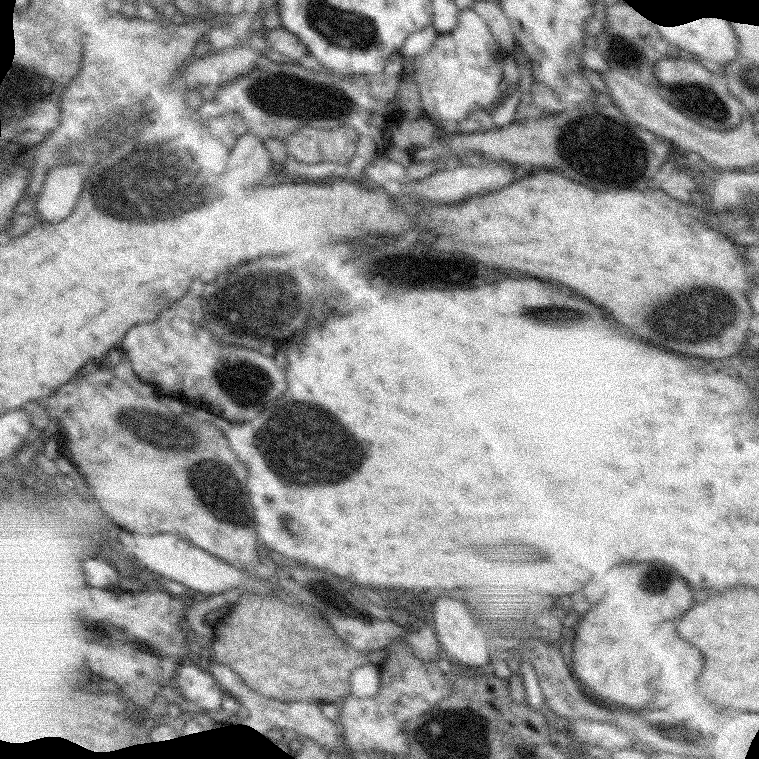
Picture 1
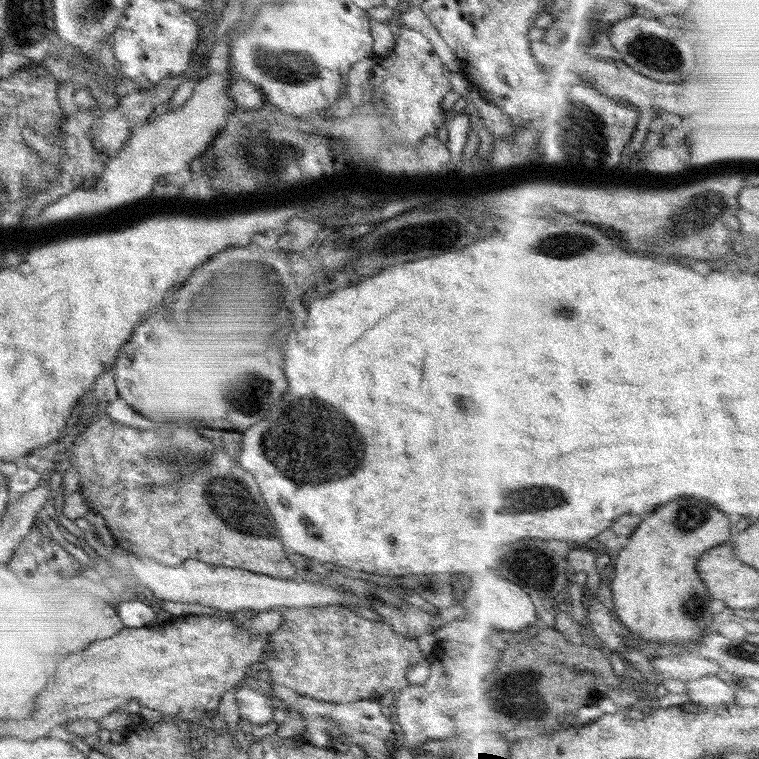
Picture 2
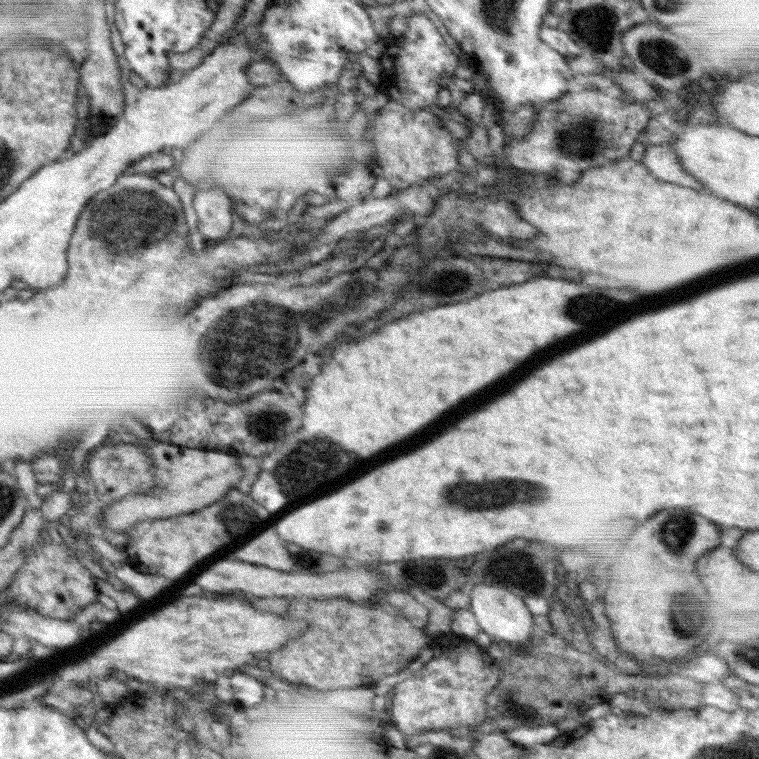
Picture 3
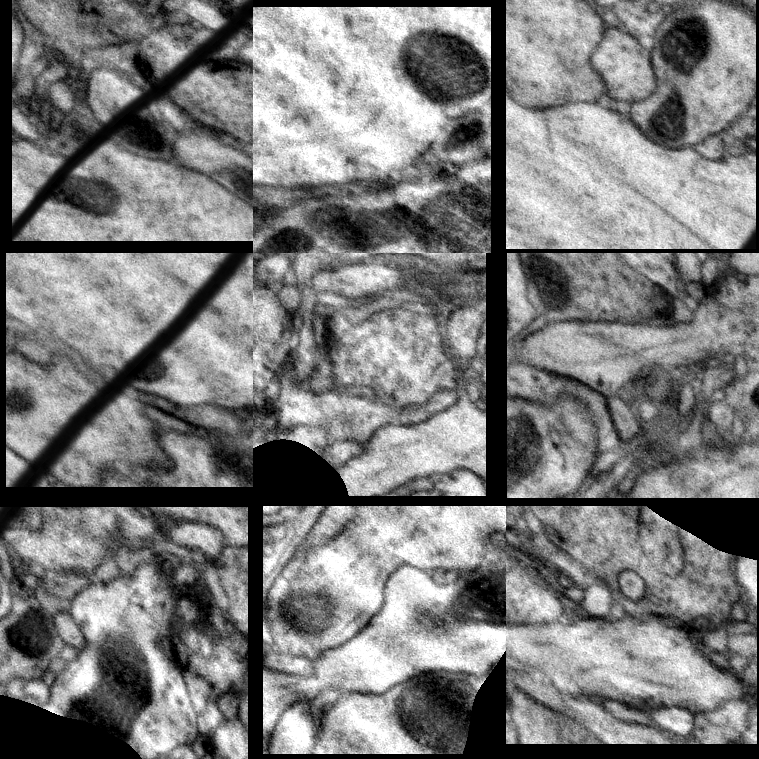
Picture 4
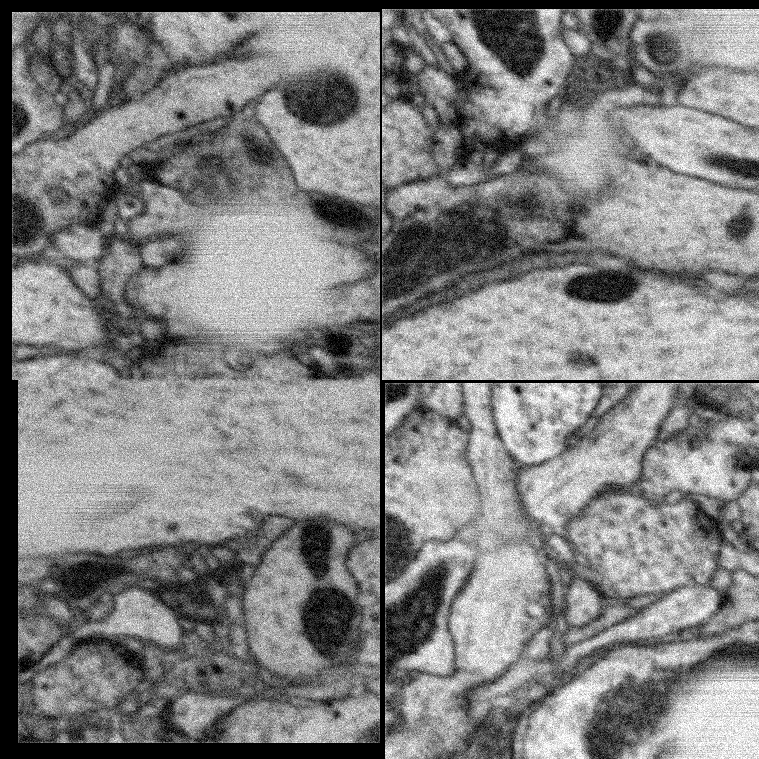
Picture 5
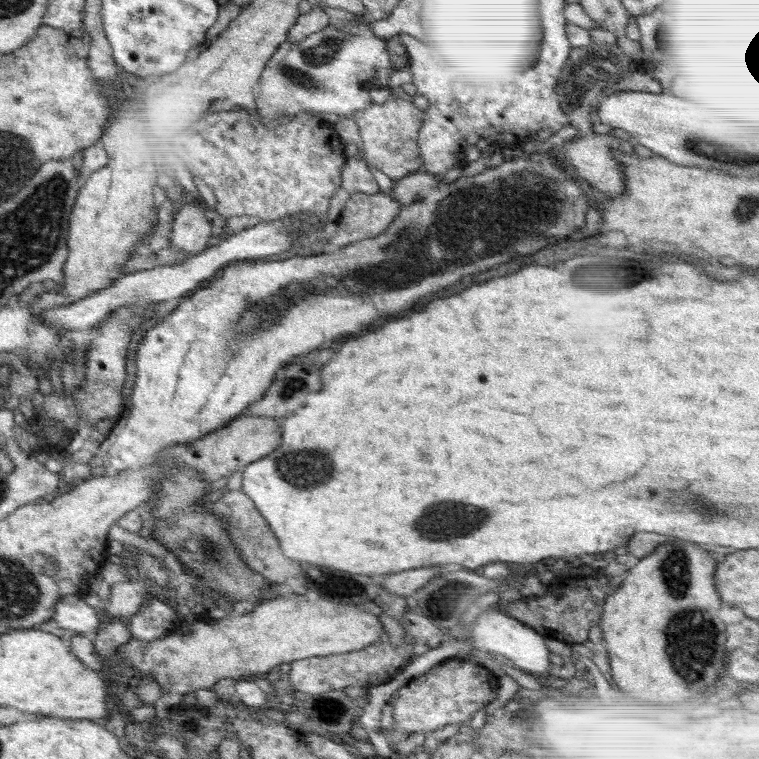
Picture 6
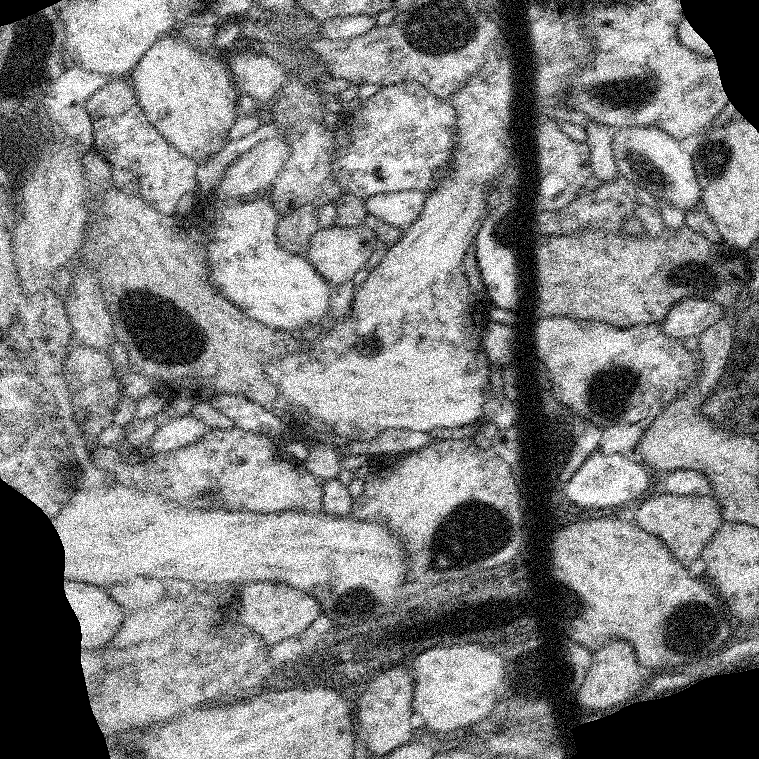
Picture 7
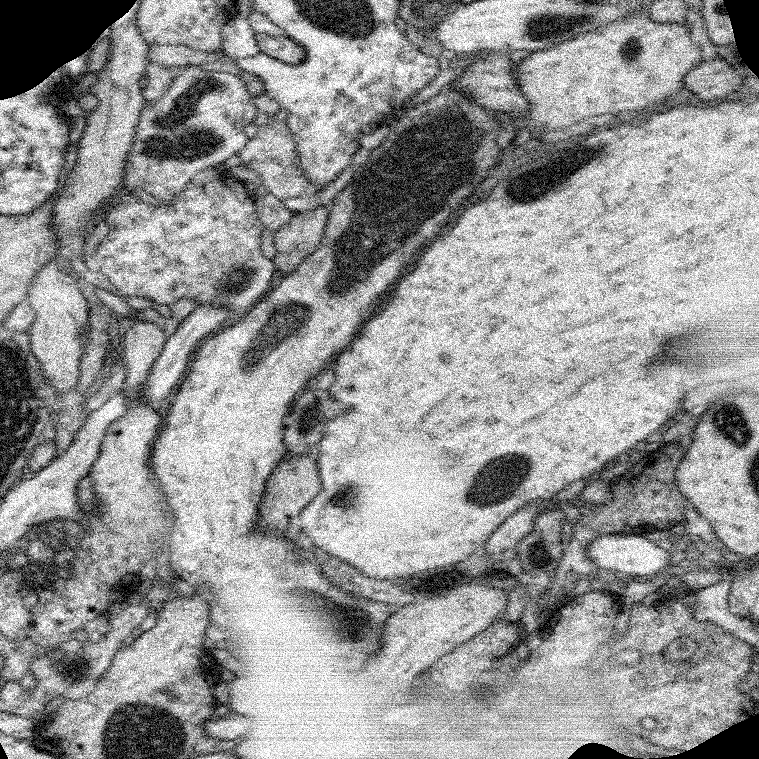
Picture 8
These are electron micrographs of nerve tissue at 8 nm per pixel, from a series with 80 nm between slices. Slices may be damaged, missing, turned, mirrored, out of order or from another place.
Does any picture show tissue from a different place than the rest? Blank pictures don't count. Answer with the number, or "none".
7

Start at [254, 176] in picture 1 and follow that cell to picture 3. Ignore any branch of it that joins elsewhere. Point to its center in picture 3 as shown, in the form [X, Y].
[213, 205]

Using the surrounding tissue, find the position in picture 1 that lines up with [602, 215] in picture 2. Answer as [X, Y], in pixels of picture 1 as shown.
[618, 295]

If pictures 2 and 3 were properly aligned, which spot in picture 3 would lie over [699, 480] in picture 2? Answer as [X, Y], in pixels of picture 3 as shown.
[692, 486]

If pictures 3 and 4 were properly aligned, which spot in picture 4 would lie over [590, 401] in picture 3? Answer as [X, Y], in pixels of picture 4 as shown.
[207, 259]

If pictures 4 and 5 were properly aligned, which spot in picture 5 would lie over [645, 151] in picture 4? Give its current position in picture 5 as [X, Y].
[331, 499]

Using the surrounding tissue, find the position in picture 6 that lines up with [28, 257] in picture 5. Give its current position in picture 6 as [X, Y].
[16, 625]

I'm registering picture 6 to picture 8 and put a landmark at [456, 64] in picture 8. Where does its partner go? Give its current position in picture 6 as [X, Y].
[592, 134]

